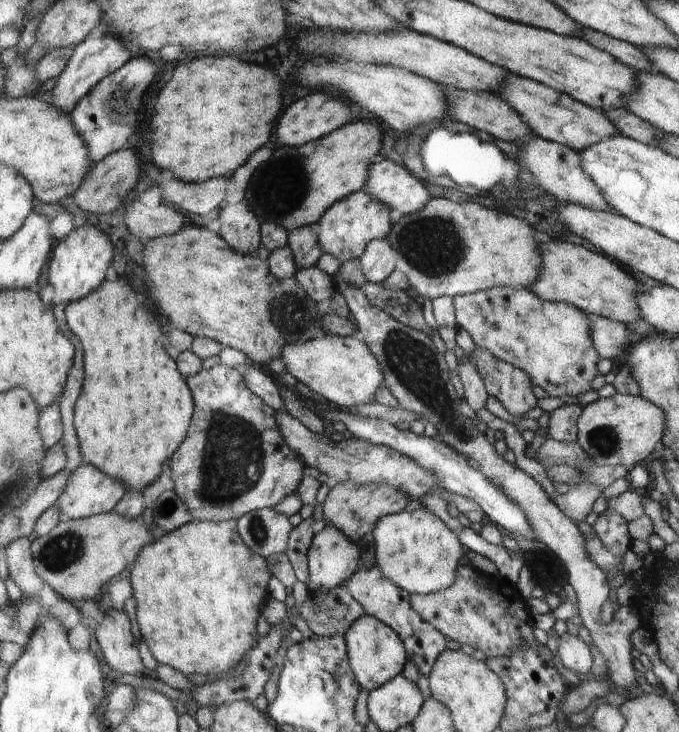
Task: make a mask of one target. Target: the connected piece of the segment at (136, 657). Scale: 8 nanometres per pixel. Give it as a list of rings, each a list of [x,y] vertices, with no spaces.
[[[110,608],[106,612],[105,620],[97,629],[96,637],[102,646],[106,659],[114,670],[139,676],[146,673],[144,658],[140,654],[135,632],[132,632],[132,620],[125,611]]]

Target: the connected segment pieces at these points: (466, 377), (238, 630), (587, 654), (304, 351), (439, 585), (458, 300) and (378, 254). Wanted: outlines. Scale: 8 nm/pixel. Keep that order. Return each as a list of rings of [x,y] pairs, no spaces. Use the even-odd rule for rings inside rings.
[[[466,355],[465,359],[457,364],[457,372],[464,386],[466,407],[470,414],[474,414],[477,410],[484,407],[486,399],[489,397],[484,381],[472,361],[470,355]]]
[[[234,519],[229,521],[191,520],[180,528],[170,531],[160,540],[154,541],[144,548],[129,575],[134,582],[134,588],[140,592],[136,596],[138,598],[138,624],[140,624],[140,630],[143,632],[144,641],[150,647],[158,662],[174,667],[187,677],[197,672],[198,674],[210,674],[210,676],[217,678],[227,674],[230,668],[234,668],[244,658],[244,654],[248,650],[254,648],[256,638],[258,638],[256,622],[258,622],[258,616],[260,616],[260,606],[266,600],[266,586],[268,586],[268,580],[270,580],[270,571],[268,570],[266,559],[262,555],[252,552],[243,541],[237,521]]]
[[[568,632],[559,636],[557,652],[560,654],[562,664],[577,675],[591,672],[592,653],[582,636],[575,636]]]
[[[325,333],[318,338],[311,338],[303,345],[287,344],[279,358],[286,363],[287,372],[309,386],[318,399],[324,396],[328,406],[341,410],[375,402],[376,390],[386,384],[383,365],[358,335],[339,337]]]
[[[424,506],[383,516],[372,533],[376,566],[408,594],[430,595],[450,587],[458,578],[458,560],[466,555],[458,540],[458,527],[449,526]]]
[[[492,287],[475,293],[453,296],[455,321],[473,338],[476,347],[487,348],[496,358],[530,375],[533,386],[540,386],[548,396],[578,396],[592,388],[596,366],[602,360],[593,345],[591,322],[576,305],[552,302],[536,296],[527,288]]]
[[[386,239],[371,240],[359,257],[366,282],[382,283],[395,268],[395,248]]]

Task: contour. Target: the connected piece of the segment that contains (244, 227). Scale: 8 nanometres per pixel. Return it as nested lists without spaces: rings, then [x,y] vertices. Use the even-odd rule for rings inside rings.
[[[246,201],[225,203],[220,207],[220,236],[237,253],[254,254],[260,238],[260,220]]]

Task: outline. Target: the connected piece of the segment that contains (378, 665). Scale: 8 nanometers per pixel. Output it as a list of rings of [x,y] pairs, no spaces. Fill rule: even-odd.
[[[365,612],[352,623],[343,637],[347,641],[347,655],[352,670],[362,689],[372,691],[401,674],[407,662],[407,649],[395,629],[384,621]]]

